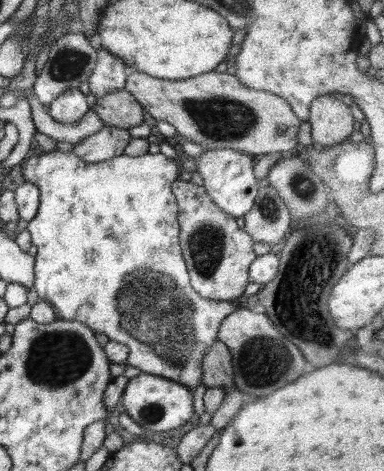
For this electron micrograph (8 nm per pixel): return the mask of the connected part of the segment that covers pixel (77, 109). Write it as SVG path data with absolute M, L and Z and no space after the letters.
M79 87L69 88L49 105L49 115L59 123L77 123L90 108Z

